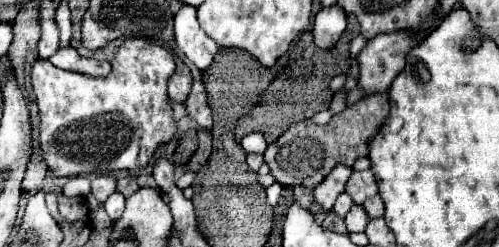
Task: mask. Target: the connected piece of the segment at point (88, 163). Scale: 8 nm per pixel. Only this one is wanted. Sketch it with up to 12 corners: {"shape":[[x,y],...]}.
{"shape":[[127,38],[107,78],[37,60],[53,176],[145,166],[175,136],[173,54]]}

